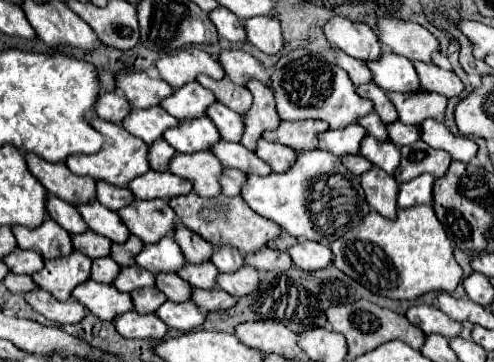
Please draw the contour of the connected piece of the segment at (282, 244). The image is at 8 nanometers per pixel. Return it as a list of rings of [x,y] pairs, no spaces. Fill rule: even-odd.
[[[282,233],[278,239],[270,241],[268,247],[270,247],[270,249],[278,249],[278,251],[288,251],[288,247],[292,247],[292,245],[296,245],[296,243],[298,243],[296,237],[292,237],[292,235],[288,235],[288,233]]]

